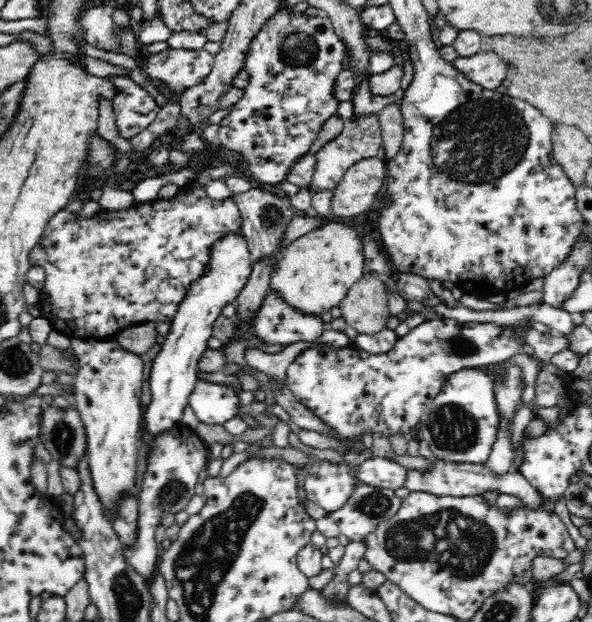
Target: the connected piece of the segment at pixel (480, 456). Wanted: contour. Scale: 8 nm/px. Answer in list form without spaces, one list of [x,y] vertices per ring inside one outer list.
[[[486,369],[458,370],[449,376],[440,393],[432,400],[422,424],[415,430],[415,439],[425,440],[436,458],[484,463],[497,428],[494,400],[493,381]]]

